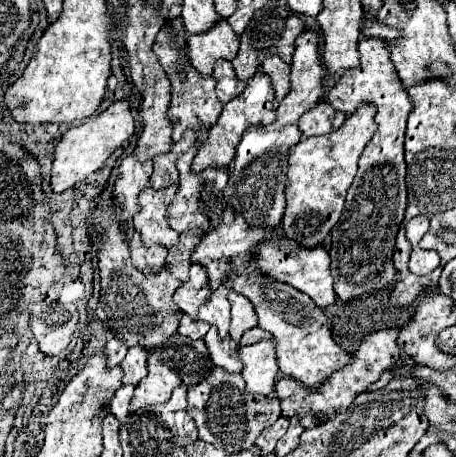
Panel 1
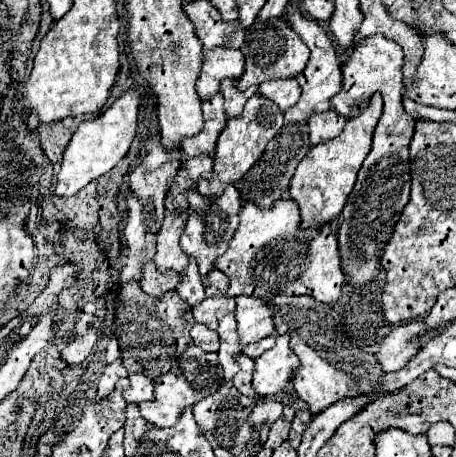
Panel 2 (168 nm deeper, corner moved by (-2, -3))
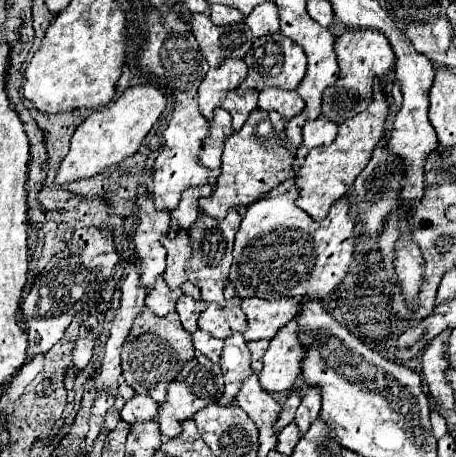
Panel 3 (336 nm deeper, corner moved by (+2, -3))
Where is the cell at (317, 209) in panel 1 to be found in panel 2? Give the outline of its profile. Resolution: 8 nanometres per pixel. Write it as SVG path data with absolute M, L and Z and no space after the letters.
M376 92L370 100L370 106L354 118L346 120L344 130L334 140L312 146L304 160L298 164L292 180L290 180L290 196L298 200L302 214L302 228L318 228L320 224L332 222L342 212L348 194L356 182L358 170L372 148L372 134L382 114L382 96Z

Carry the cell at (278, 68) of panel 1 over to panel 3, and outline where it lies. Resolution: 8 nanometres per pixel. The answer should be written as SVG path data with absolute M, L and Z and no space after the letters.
M268 88L260 92L258 96L258 108L262 110L276 110L282 114L282 118L290 120L304 108L304 100L298 96L296 90L284 90L284 88Z

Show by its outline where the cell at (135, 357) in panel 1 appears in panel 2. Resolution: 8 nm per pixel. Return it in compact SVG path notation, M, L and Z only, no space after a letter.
M132 374L130 388L124 390L124 400L128 404L140 404L146 400L154 400L154 386L152 380L148 380L144 374Z

